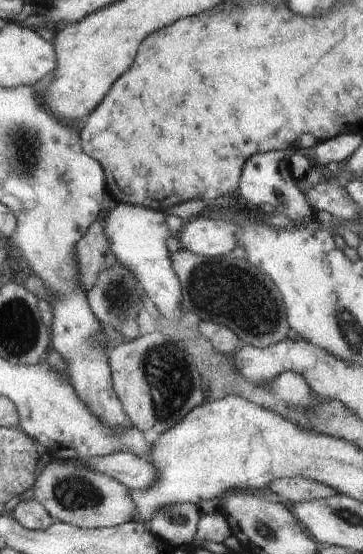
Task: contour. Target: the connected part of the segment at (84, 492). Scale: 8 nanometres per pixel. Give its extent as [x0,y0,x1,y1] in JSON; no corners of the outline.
[31,461,137,529]

